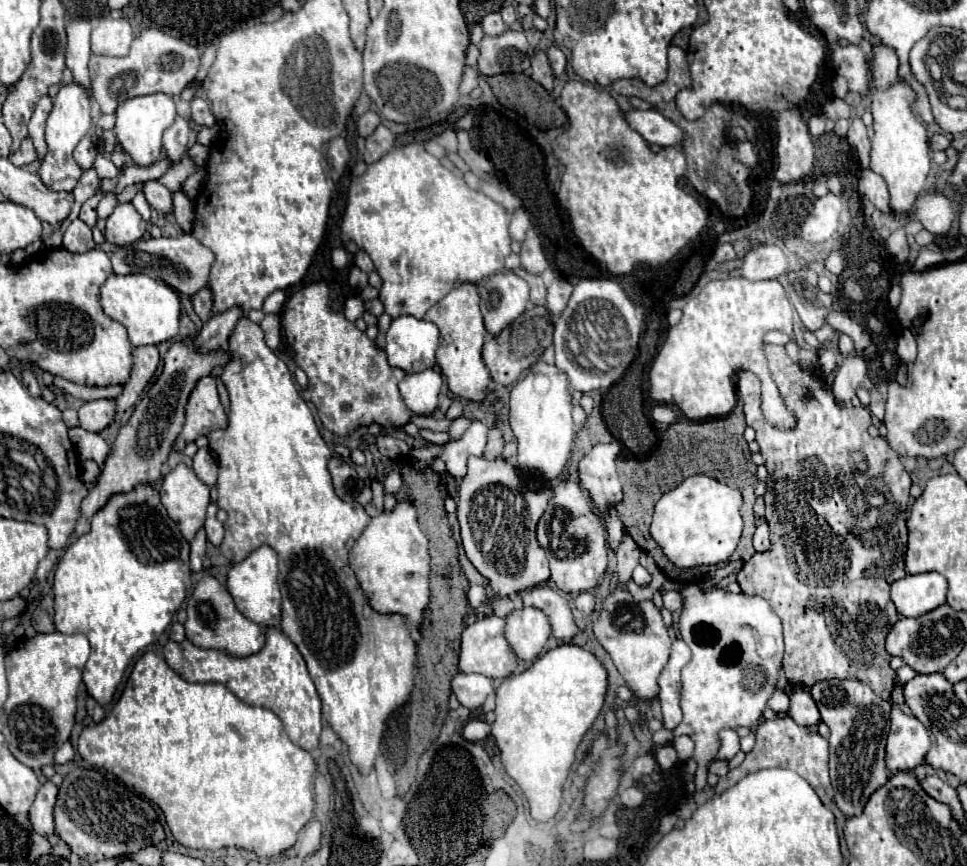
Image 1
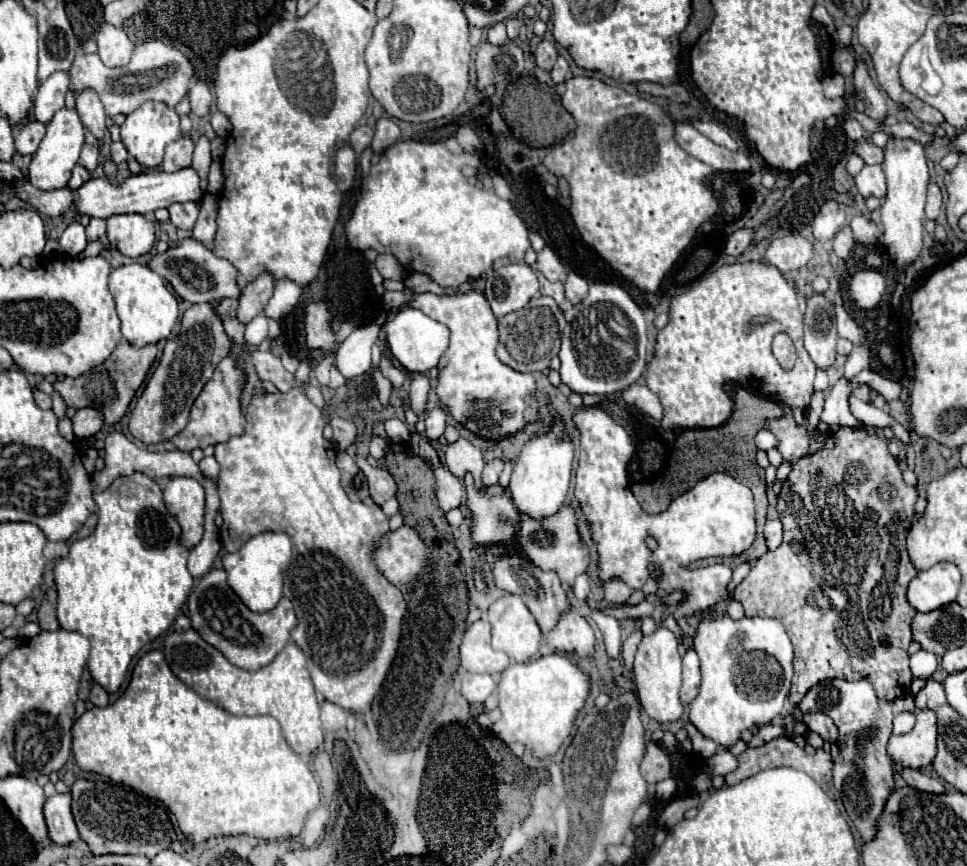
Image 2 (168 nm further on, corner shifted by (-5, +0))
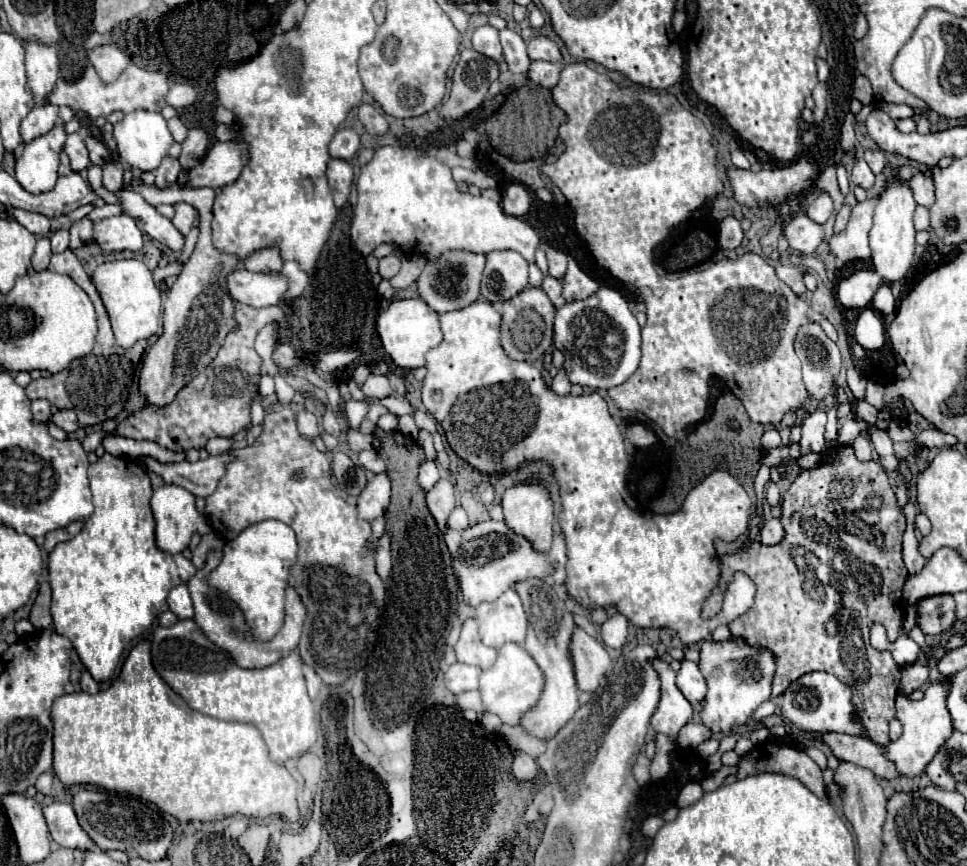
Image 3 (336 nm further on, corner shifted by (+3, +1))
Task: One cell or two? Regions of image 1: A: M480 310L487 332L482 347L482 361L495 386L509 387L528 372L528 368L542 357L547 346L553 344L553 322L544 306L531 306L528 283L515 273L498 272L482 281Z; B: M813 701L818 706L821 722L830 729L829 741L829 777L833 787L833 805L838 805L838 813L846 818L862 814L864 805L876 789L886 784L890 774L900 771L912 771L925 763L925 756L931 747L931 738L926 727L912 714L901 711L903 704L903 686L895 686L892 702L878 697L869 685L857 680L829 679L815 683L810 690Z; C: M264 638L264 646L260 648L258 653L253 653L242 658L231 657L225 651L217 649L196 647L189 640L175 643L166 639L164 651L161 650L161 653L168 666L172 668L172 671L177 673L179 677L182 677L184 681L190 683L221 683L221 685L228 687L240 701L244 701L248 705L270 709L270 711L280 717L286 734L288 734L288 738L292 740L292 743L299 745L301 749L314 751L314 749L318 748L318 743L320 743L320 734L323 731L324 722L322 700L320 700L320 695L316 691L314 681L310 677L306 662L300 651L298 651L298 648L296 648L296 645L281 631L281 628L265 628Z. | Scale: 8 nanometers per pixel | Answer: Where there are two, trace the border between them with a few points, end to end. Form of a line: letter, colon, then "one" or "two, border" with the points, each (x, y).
A: two, border (524, 312), (497, 335), (487, 336)
B: two, border (892, 702), (889, 714), (890, 723), (884, 747), (884, 764), (890, 773)
C: one

